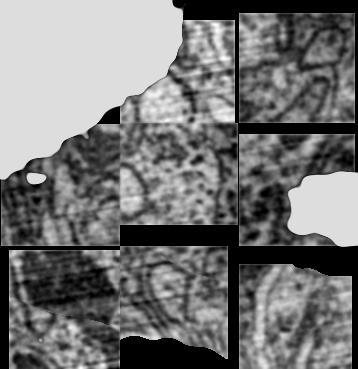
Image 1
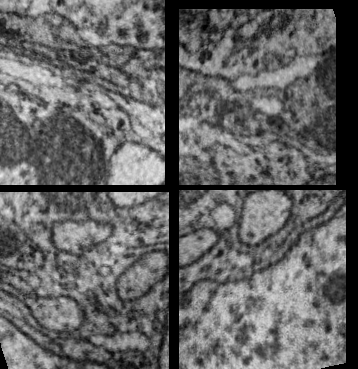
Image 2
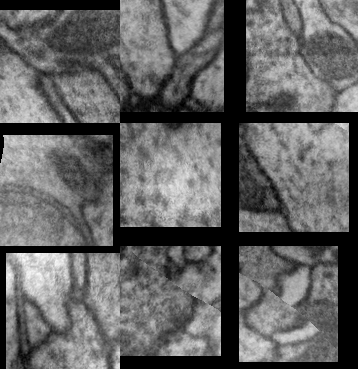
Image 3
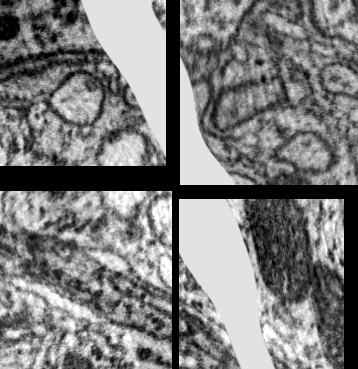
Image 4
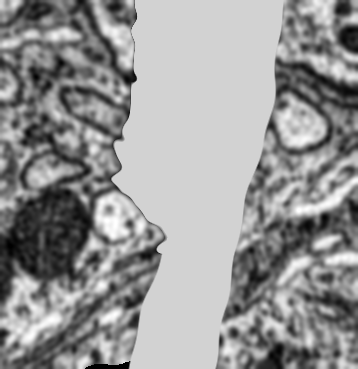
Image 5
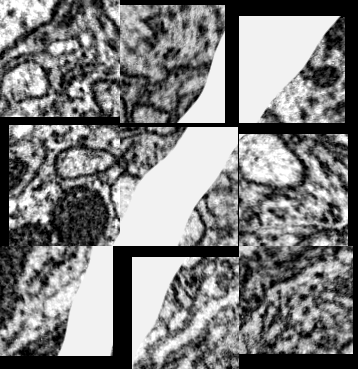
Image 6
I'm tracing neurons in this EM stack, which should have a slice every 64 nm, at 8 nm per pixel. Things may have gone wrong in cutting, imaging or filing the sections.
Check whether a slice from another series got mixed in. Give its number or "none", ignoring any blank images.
3

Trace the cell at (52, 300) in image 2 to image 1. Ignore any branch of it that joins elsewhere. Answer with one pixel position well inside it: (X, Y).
(169, 284)

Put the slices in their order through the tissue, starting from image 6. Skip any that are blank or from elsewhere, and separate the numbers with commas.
6, 2, 5, 4, 1

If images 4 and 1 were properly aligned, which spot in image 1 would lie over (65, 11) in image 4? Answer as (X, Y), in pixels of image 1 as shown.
(261, 189)

